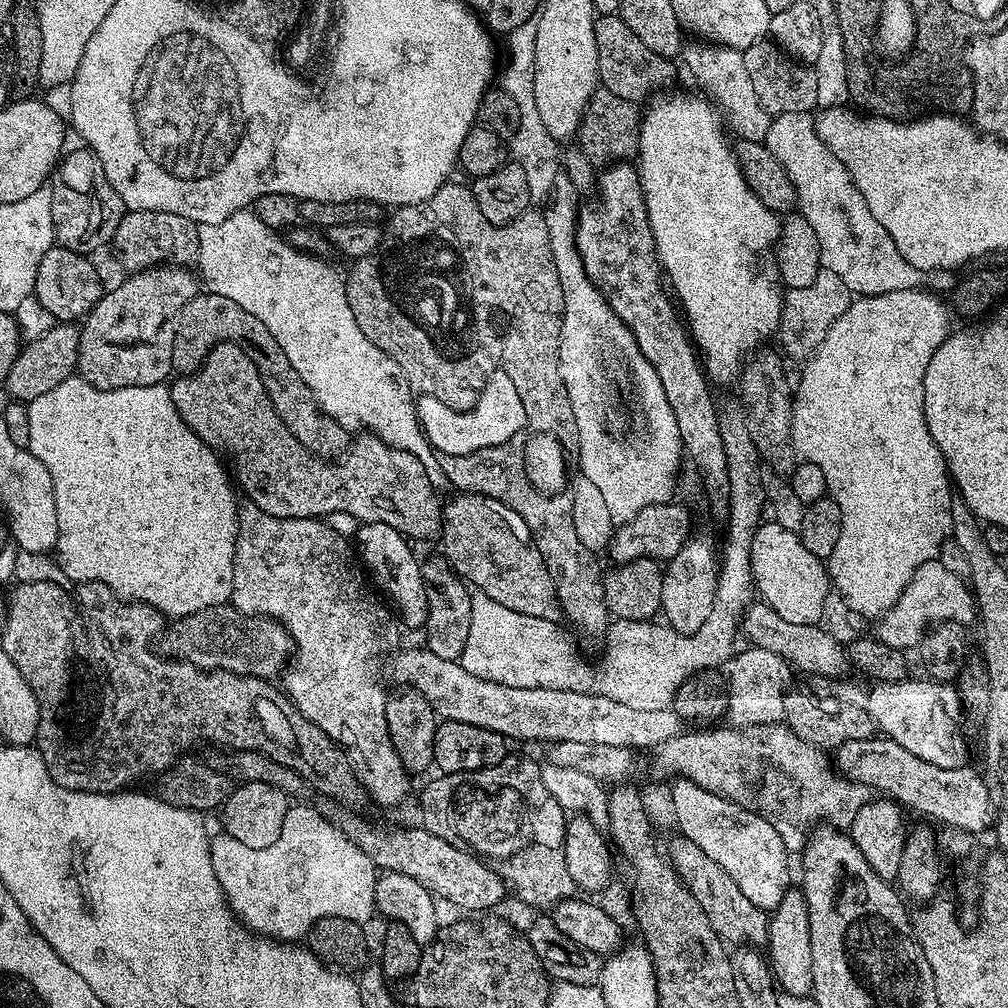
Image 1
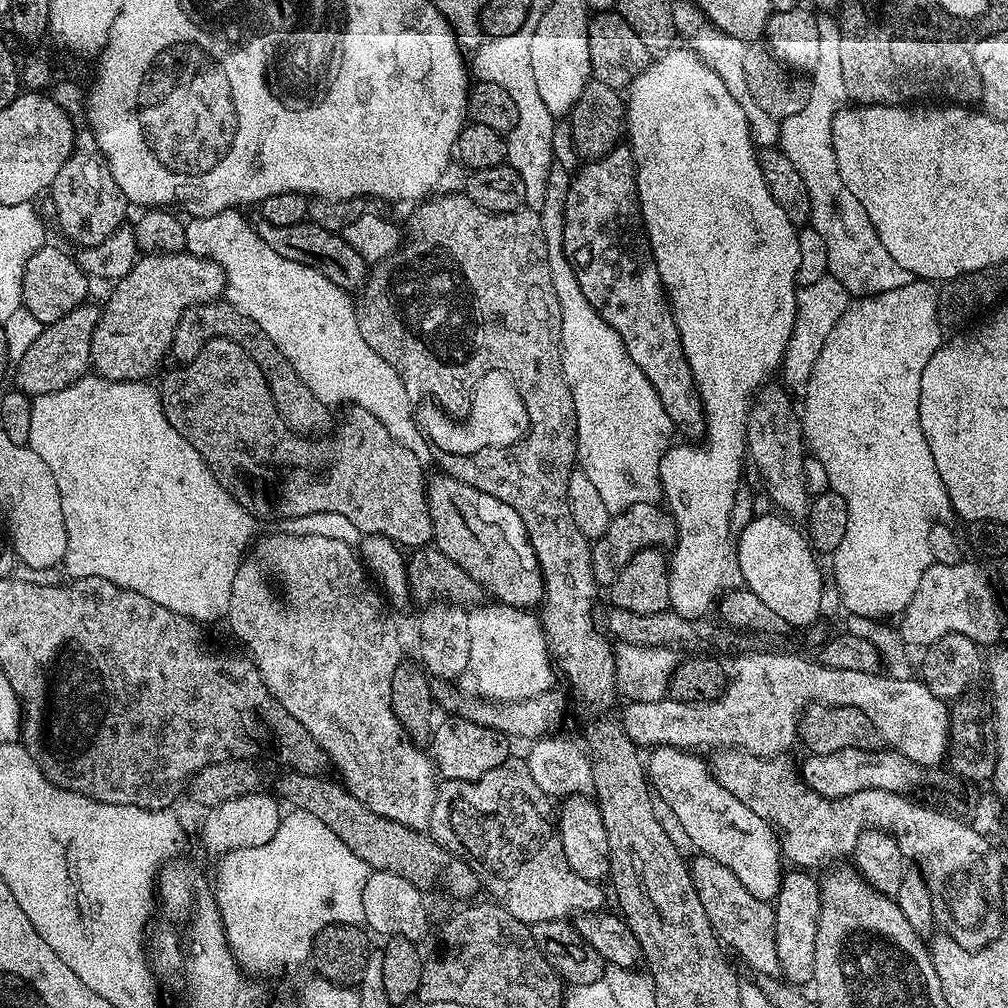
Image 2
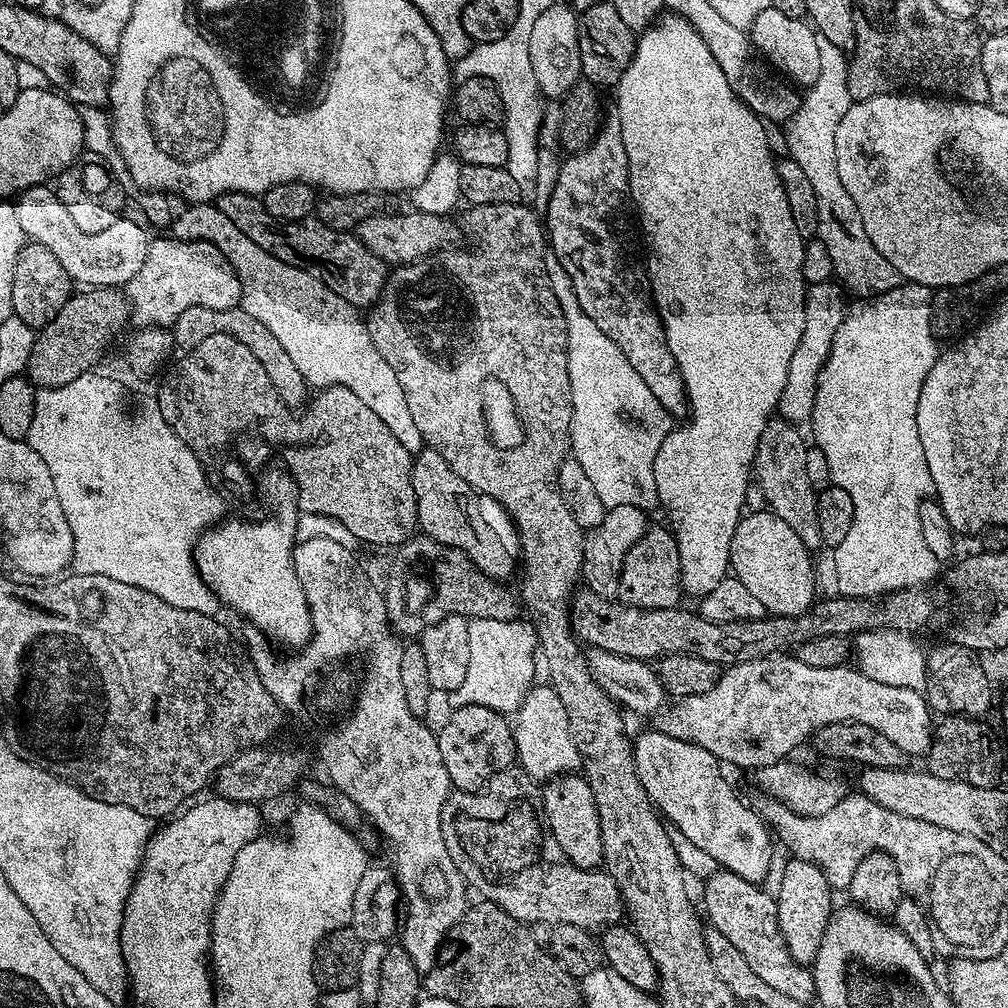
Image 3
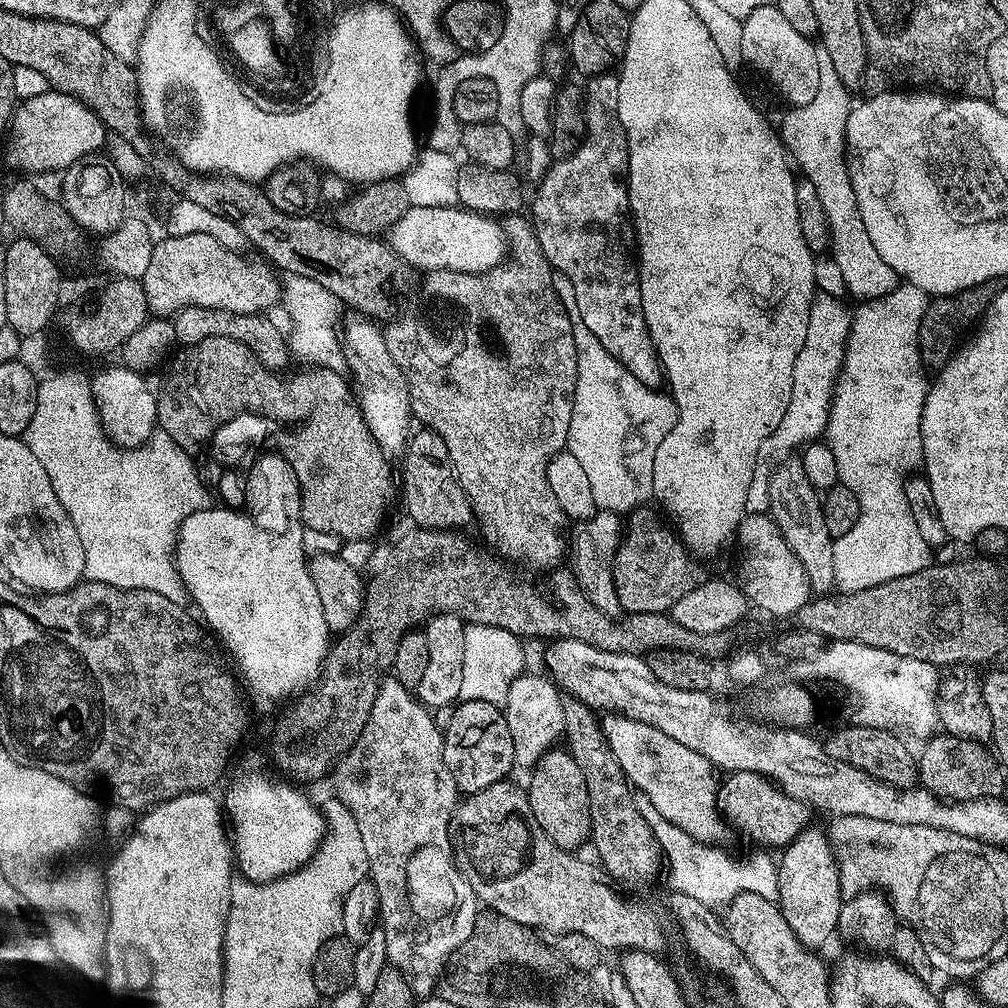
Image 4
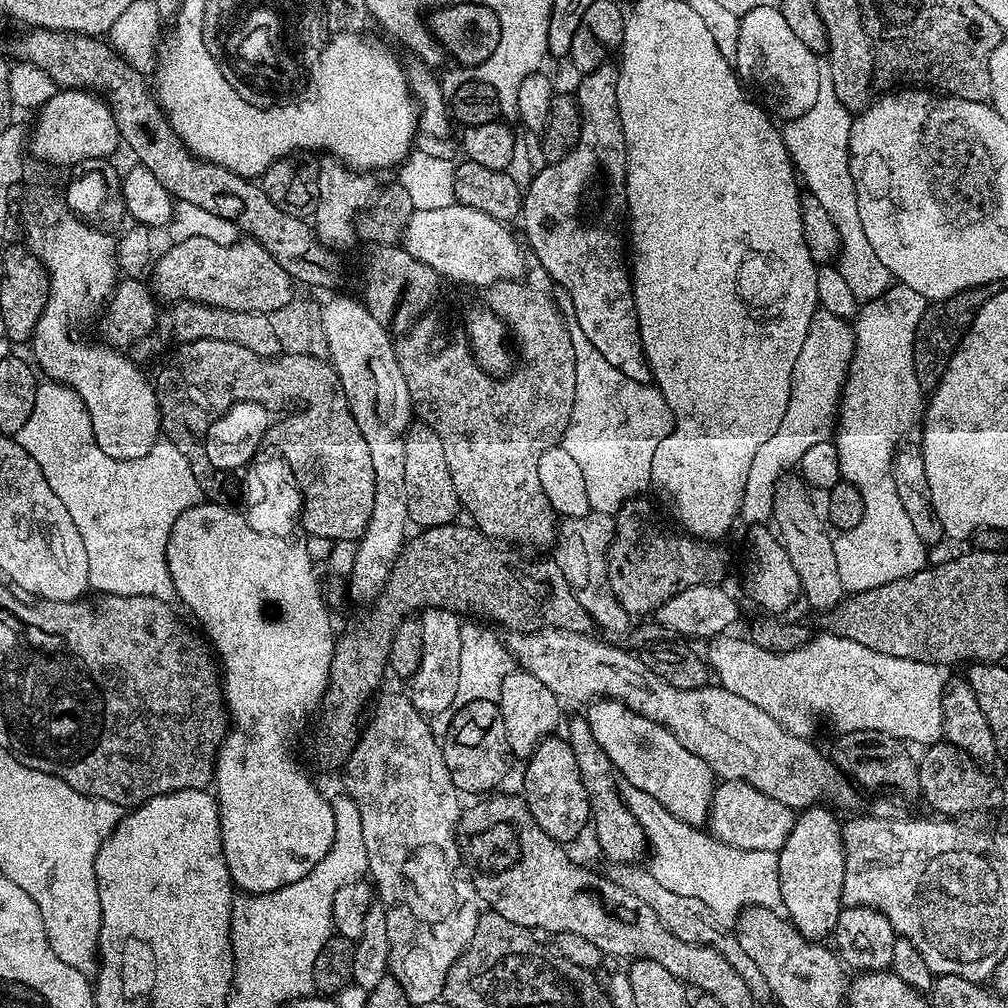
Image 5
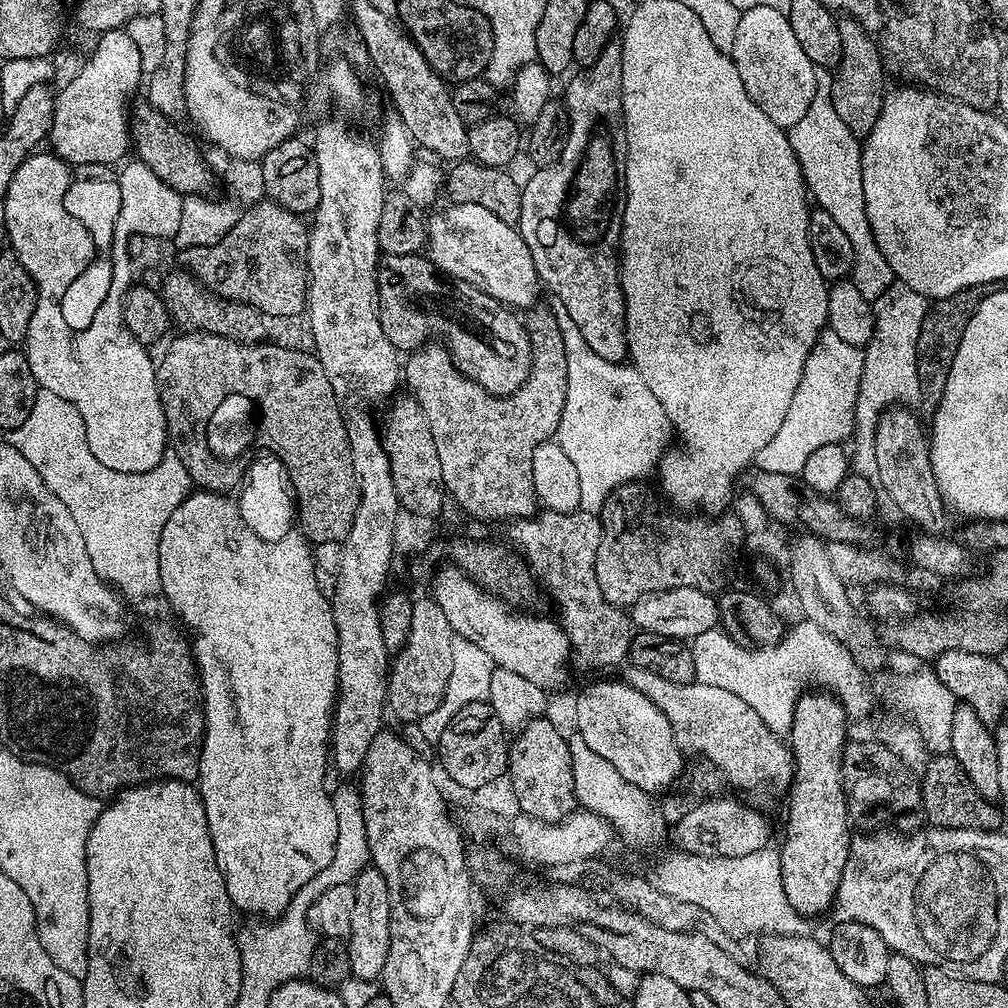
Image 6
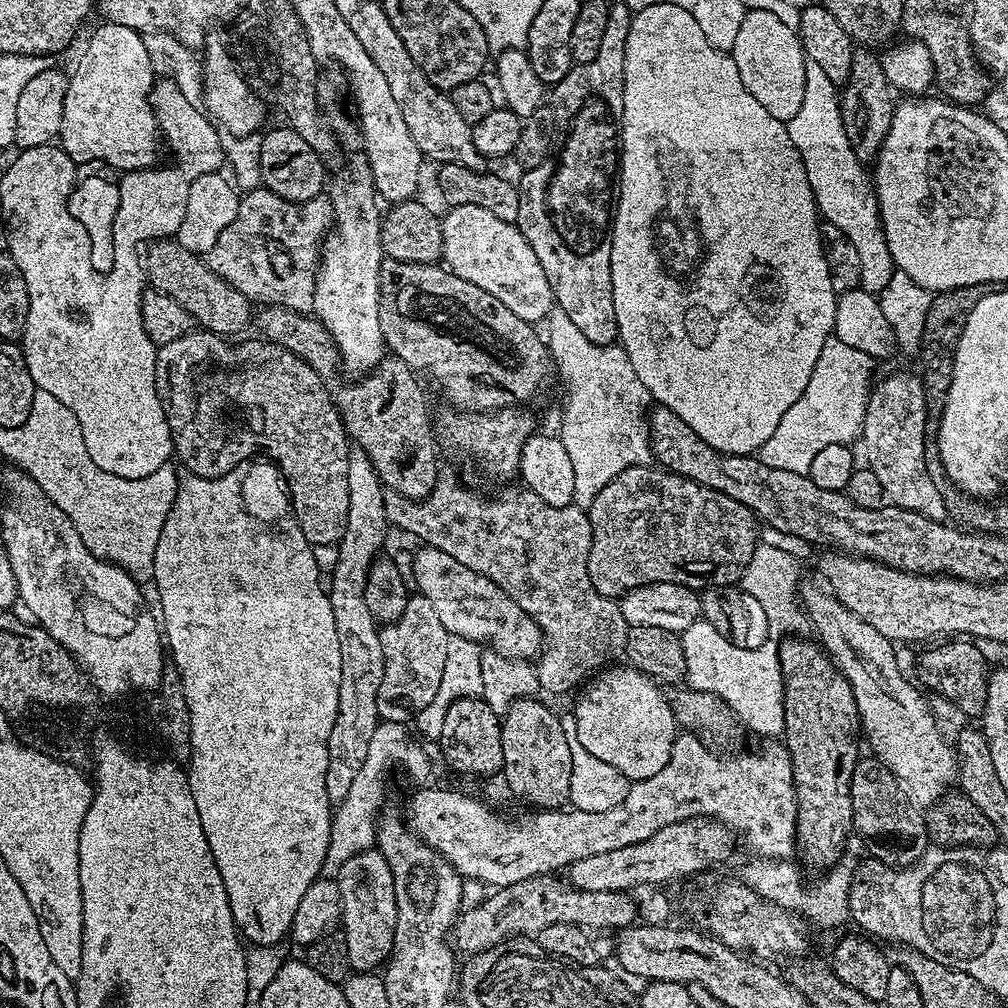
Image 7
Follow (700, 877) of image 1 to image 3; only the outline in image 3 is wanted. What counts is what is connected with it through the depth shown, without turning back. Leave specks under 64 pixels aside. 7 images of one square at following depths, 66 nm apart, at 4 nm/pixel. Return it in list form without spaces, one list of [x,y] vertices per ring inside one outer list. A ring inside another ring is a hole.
[[[717,870],[712,873],[711,876],[707,877],[703,881],[704,884],[704,908],[702,904],[702,912],[706,917],[708,915],[707,923],[713,928],[717,928],[719,932],[726,938],[730,938],[731,944],[736,947],[739,952],[742,953],[742,958],[746,958],[746,966],[750,966],[750,970],[754,970],[754,974],[758,974],[758,978],[762,978],[762,982],[766,982],[766,986],[774,986],[774,990],[778,990],[781,994],[787,994],[789,998],[794,998],[797,1002],[802,1002],[807,1005],[809,1001],[813,999],[816,995],[816,987],[814,986],[814,978],[812,977],[812,968],[799,964],[793,956],[790,954],[790,950],[786,946],[786,942],[782,938],[782,930],[778,926],[778,906],[776,905],[775,895],[771,891],[763,892],[765,889],[759,884],[747,884],[742,878],[738,878],[738,874],[733,872],[726,872],[723,870]]]

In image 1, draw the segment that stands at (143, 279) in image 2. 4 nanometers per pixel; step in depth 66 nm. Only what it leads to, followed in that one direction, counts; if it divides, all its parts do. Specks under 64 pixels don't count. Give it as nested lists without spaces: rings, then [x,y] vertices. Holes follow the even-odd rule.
[[[184,266],[145,268],[123,278],[117,288],[105,291],[80,328],[78,374],[102,390],[165,383],[174,372],[174,334],[182,306],[202,292],[197,273]]]

